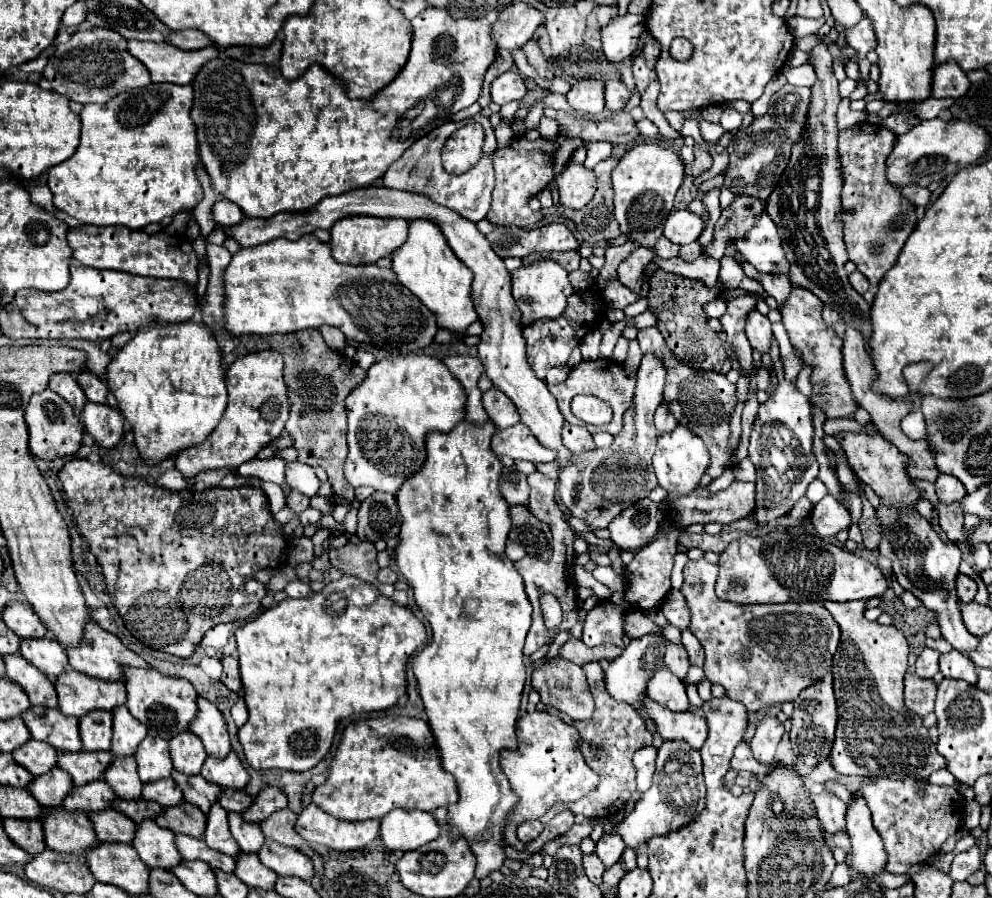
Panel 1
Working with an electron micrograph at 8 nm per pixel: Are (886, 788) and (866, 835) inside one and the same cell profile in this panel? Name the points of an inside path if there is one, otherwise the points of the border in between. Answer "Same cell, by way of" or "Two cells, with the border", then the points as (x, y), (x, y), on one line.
Two cells, with the border (860, 792), (866, 799), (866, 804), (869, 806), (872, 815), (874, 828), (879, 832), (887, 852), (887, 864), (884, 871)

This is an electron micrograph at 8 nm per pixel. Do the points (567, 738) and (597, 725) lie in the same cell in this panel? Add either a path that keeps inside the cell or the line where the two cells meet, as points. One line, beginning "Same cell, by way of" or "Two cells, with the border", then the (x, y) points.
Two cells, with the border (597, 785), (600, 777), (585, 761), (578, 744), (580, 736), (578, 736), (577, 728), (573, 725)

